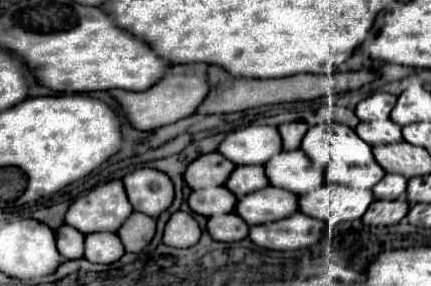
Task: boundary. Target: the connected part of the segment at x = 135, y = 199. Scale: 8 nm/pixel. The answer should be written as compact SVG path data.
M137 169L123 177L127 197L135 211L145 213L157 219L163 211L167 211L175 199L171 179L157 169Z

